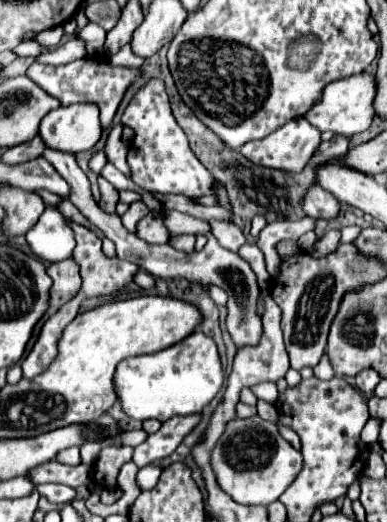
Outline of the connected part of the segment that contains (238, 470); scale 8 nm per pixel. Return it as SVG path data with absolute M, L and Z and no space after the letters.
M234 419L228 423L226 433L212 451L212 467L220 487L240 505L270 505L302 469L302 453L282 439L278 427L264 419Z

